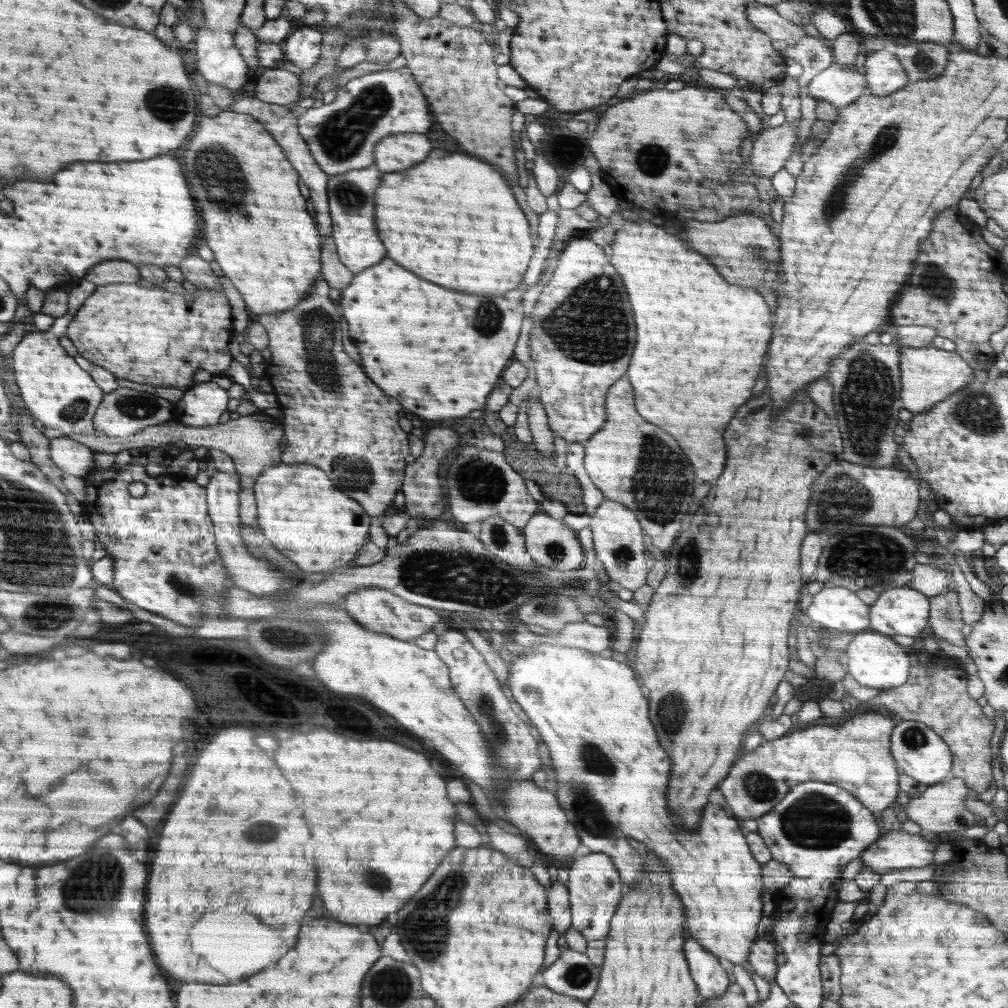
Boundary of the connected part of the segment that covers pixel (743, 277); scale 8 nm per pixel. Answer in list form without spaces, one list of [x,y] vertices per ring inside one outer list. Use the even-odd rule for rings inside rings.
[[[736,213],[720,222],[685,221],[682,227],[686,228],[682,238],[686,238],[690,246],[698,246],[692,249],[706,256],[726,281],[758,291],[762,285],[768,285],[772,292],[778,290],[776,277],[781,266],[781,243],[764,219]]]

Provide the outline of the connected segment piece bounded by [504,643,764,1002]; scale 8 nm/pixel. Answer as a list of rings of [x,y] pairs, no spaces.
[[[536,643],[536,645],[526,649],[526,652],[515,657],[512,663],[507,663],[507,670],[508,675],[505,681],[507,688],[504,692],[517,707],[517,710],[528,716],[528,723],[540,732],[540,738],[546,744],[548,754],[550,754],[550,766],[554,770],[554,778],[558,782],[558,792],[556,792],[558,794],[558,806],[562,806],[562,810],[566,810],[566,814],[570,814],[570,822],[574,822],[574,826],[578,826],[578,838],[582,840],[585,852],[600,852],[610,855],[622,880],[626,878],[624,881],[628,886],[634,884],[640,878],[640,870],[644,870],[642,860],[640,860],[642,856],[638,856],[638,852],[634,852],[628,838],[644,842],[660,858],[666,858],[666,862],[670,862],[670,866],[674,866],[674,882],[678,882],[678,894],[682,894],[682,898],[686,898],[686,902],[690,902],[690,936],[692,938],[690,938],[690,946],[686,946],[686,958],[690,958],[690,974],[694,976],[694,982],[698,982],[698,994],[701,994],[702,1002],[710,1000],[710,998],[722,997],[722,994],[726,993],[731,983],[728,976],[726,976],[726,972],[722,970],[722,966],[718,964],[719,959],[727,962],[729,966],[742,966],[745,962],[749,962],[750,950],[753,948],[754,942],[757,942],[757,940],[754,940],[758,936],[758,926],[756,924],[762,918],[762,906],[764,906],[764,902],[762,902],[764,882],[762,882],[762,872],[760,872],[762,866],[752,858],[752,854],[748,850],[748,844],[746,844],[746,838],[738,828],[738,822],[734,826],[734,818],[730,818],[720,806],[710,806],[710,810],[706,810],[706,822],[702,822],[700,834],[684,832],[684,830],[678,830],[674,826],[674,822],[672,822],[672,818],[666,810],[666,772],[670,774],[672,764],[666,760],[664,750],[660,750],[660,746],[656,742],[656,736],[654,736],[654,728],[650,726],[650,720],[648,720],[649,700],[646,700],[644,694],[640,692],[640,686],[638,686],[632,670],[626,664],[622,664],[622,662],[616,661],[612,657],[604,658],[602,655],[598,656],[598,654],[592,654],[588,650],[576,647]]]

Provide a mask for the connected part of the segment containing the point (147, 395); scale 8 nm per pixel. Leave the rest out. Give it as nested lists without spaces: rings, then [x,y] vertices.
[[[120,387],[120,389],[107,394],[105,401],[94,418],[95,428],[101,434],[110,437],[131,437],[154,425],[168,422],[178,417],[176,404],[166,398],[160,398],[156,394],[132,388]]]

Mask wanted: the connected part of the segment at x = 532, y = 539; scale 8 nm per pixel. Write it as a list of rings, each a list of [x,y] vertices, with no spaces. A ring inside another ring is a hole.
[[[539,511],[520,531],[525,538],[526,550],[536,566],[560,572],[582,566],[584,556],[576,530],[568,528],[563,520],[556,520]]]

